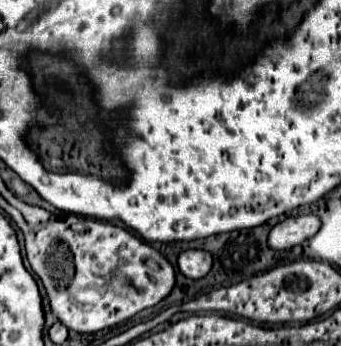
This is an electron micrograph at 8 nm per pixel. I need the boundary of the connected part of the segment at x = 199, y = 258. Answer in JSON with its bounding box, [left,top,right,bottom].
[177,250,213,280]

